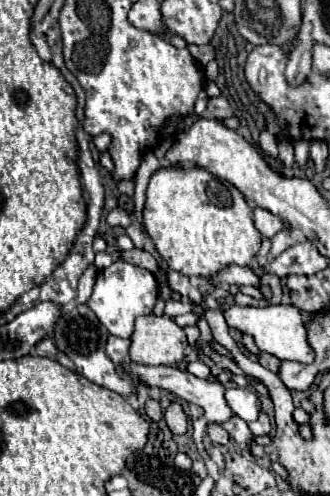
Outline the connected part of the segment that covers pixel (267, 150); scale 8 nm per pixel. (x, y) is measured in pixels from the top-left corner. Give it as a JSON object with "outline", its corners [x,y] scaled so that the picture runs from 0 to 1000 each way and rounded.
{"outline":[[[791,266],[785,294],[791,294],[791,302],[797,302],[803,315],[839,319],[839,286],[833,286],[833,274],[827,274],[827,270],[815,270],[815,266]]]}

